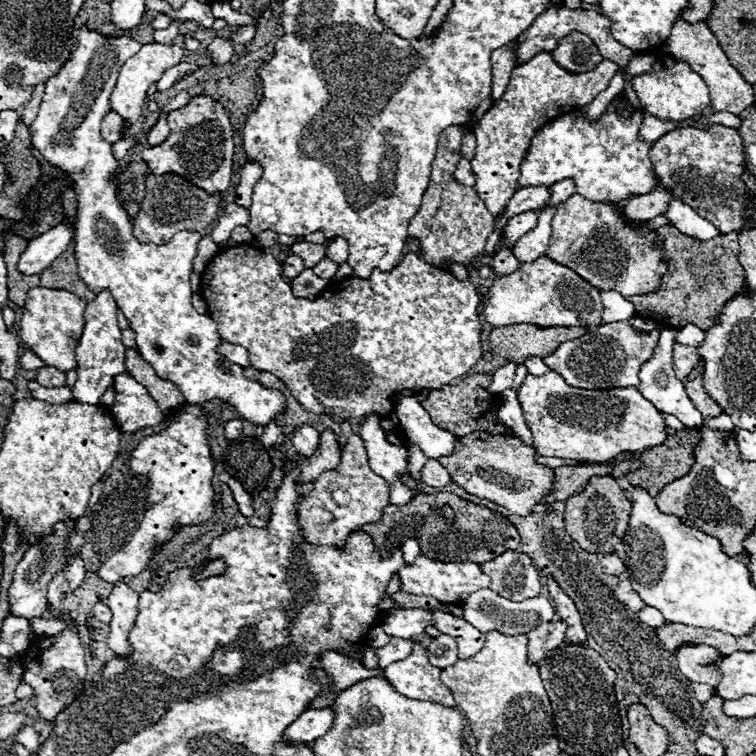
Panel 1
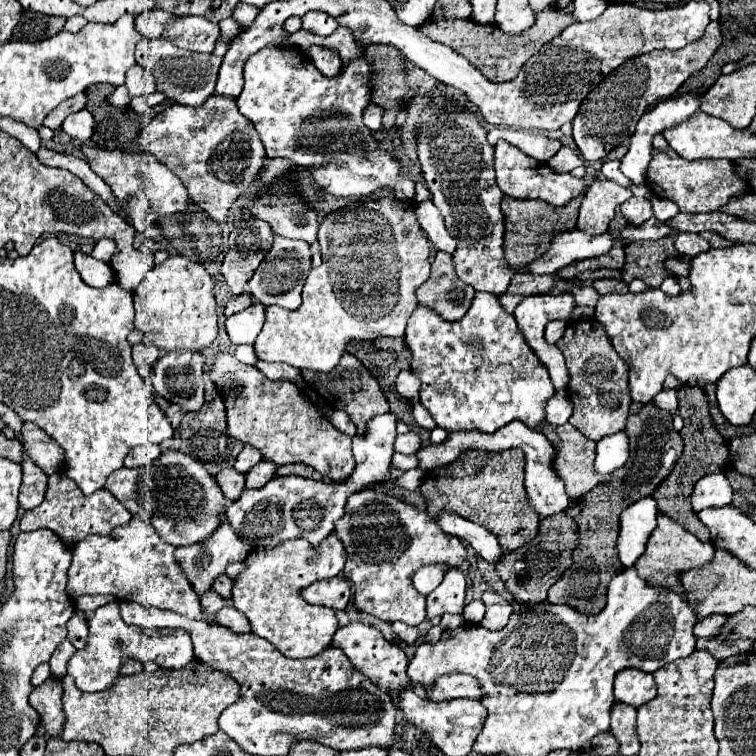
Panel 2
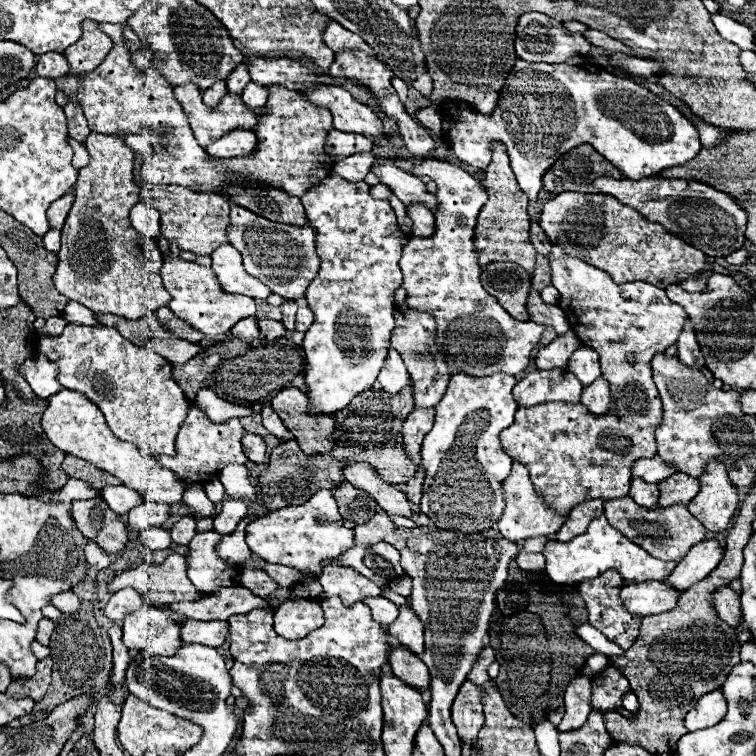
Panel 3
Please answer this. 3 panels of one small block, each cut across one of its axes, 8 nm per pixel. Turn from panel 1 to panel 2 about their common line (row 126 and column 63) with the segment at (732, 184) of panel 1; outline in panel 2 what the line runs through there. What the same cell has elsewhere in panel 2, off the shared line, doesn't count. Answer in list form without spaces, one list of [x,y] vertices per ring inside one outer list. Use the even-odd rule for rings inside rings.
[[[50,676],[42,686],[34,688],[30,694],[30,706],[38,712],[40,724],[48,736],[60,736],[64,726],[64,710],[62,710],[62,678]]]

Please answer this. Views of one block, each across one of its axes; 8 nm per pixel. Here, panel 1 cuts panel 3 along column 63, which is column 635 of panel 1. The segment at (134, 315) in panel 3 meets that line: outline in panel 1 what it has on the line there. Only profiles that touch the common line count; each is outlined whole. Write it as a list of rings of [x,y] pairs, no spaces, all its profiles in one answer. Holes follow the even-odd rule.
[[[574,194],[554,212],[552,236],[544,256],[568,266],[598,290],[618,290],[624,296],[634,296],[652,292],[666,272],[666,264],[660,262],[662,250],[654,248],[652,242],[654,232],[640,236],[638,228],[626,228],[616,206],[588,202],[586,198]]]

